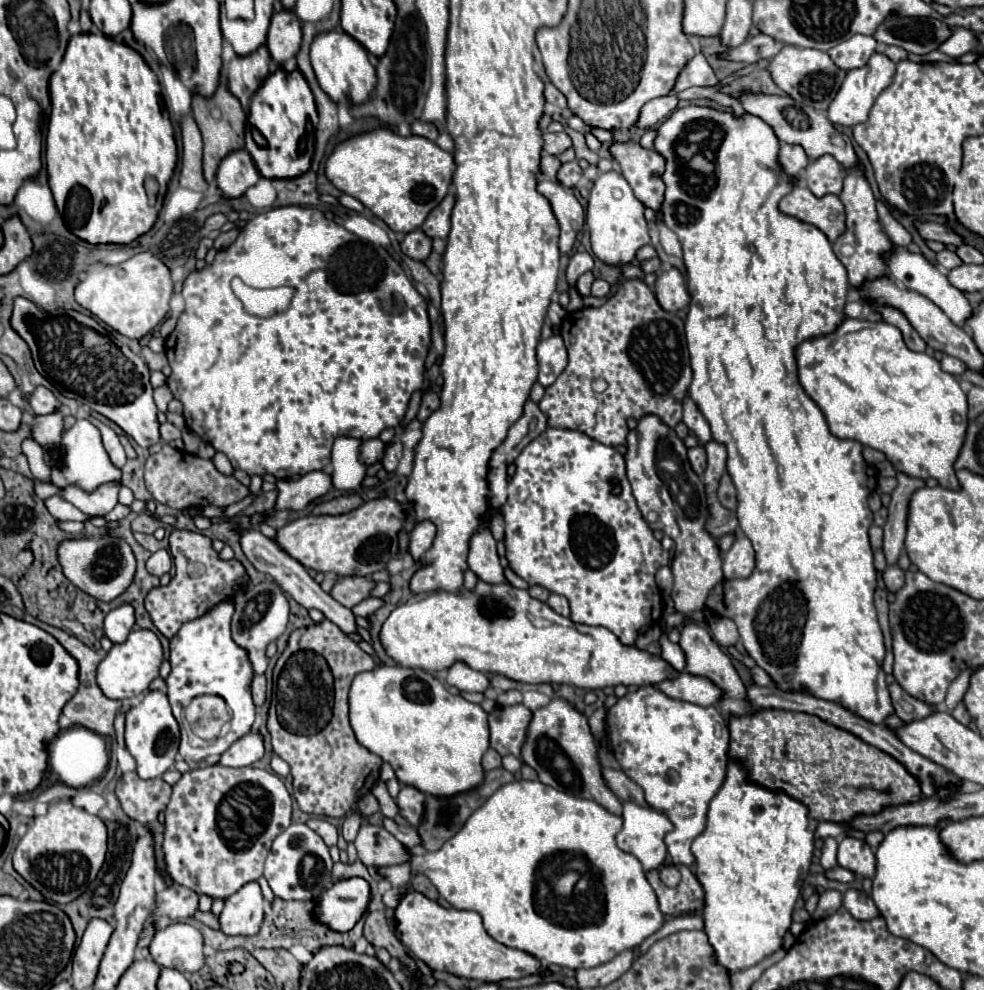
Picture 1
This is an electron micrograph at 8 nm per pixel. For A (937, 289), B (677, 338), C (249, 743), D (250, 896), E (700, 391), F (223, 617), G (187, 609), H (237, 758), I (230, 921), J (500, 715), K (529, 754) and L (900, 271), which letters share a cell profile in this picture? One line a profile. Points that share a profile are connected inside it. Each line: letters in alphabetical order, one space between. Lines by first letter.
A L
B
C H
D I
E
F
G
J
K

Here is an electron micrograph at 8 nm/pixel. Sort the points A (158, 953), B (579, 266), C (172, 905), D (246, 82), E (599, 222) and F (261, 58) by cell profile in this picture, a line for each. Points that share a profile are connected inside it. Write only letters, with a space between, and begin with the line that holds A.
A
B
C
D F
E

